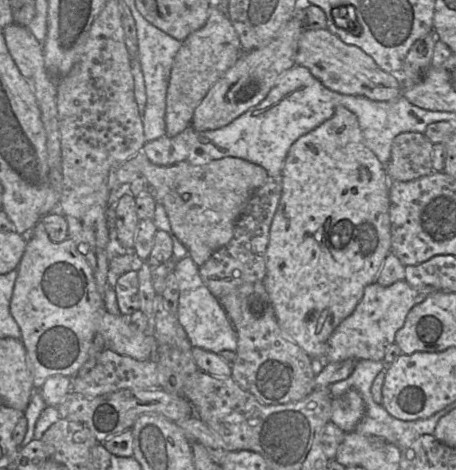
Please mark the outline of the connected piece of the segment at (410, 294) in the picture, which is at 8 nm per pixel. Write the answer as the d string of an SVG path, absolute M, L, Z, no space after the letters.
M405 280L387 287L377 282L367 285L354 311L330 336L324 362L336 363L348 359L383 361L386 349L394 344L396 333L404 326L409 311L436 291L433 287L414 288Z

